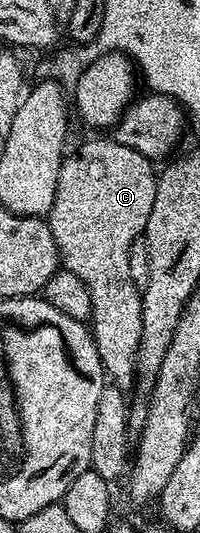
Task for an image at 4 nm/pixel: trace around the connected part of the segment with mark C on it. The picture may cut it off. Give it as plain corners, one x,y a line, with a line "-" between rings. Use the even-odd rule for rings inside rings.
113,137
91,139
64,158
57,177
57,193
45,216
62,266
85,281
85,289
89,289
89,330
95,339
95,348
103,362
104,372
110,382
120,389
127,389
130,383
132,386
136,378
135,354
141,341
143,297
131,276
129,249
146,232
149,212
153,209
153,197
157,193
156,178
156,164
137,153
137,149
129,149
129,145
121,145

